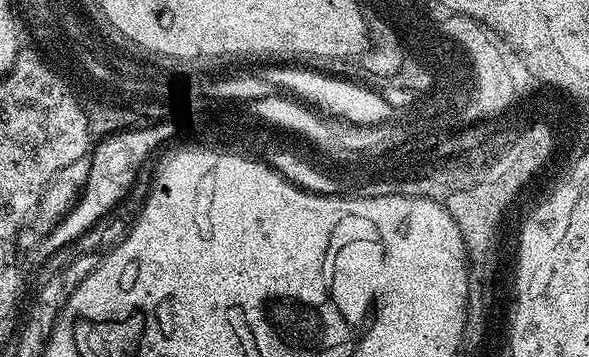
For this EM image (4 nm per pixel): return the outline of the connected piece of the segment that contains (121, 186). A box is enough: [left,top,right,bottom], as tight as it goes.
[29,123,173,267]

